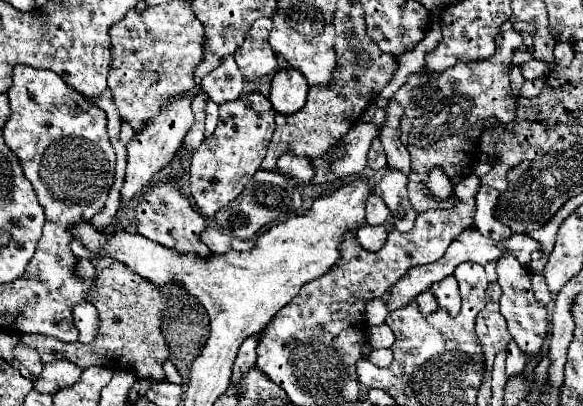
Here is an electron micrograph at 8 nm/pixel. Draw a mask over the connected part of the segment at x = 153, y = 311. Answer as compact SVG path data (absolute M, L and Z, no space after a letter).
M112 264L104 268L96 276L96 296L90 300L98 314L100 314L100 332L90 344L64 344L60 340L52 340L52 336L32 336L32 334L20 334L20 340L36 350L42 358L42 362L54 362L54 360L68 360L80 366L82 370L88 366L104 366L110 370L132 370L138 378L154 378L154 380L164 380L164 370L162 362L168 360L168 346L164 344L164 336L160 336L160 316L162 316L162 294L160 290L148 282L142 280L138 274L128 270L124 264Z

